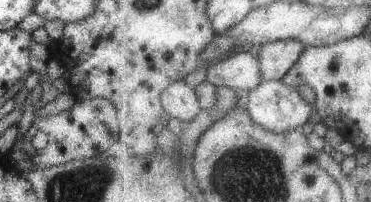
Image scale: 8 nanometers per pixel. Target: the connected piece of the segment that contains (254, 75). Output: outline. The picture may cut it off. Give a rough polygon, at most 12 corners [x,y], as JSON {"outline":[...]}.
{"outline":[[238,54],[208,68],[218,87],[252,91],[264,82],[260,57]]}

